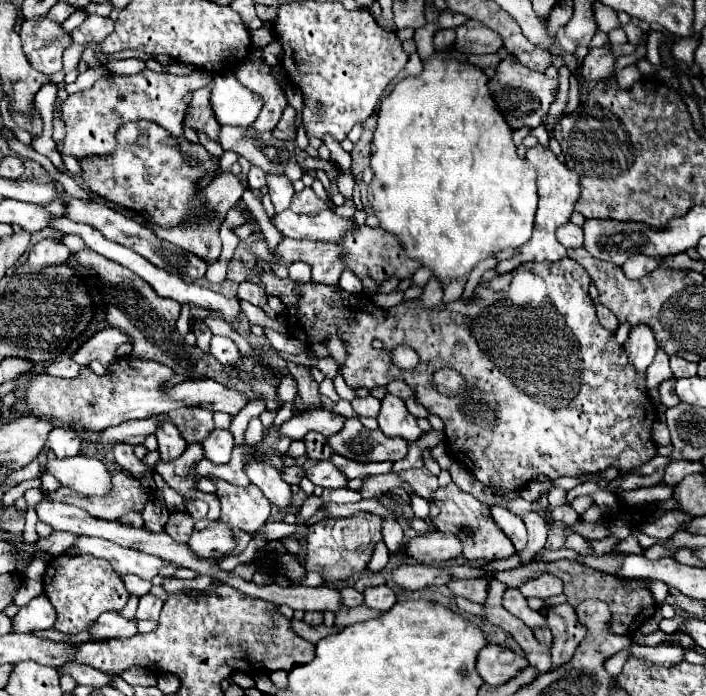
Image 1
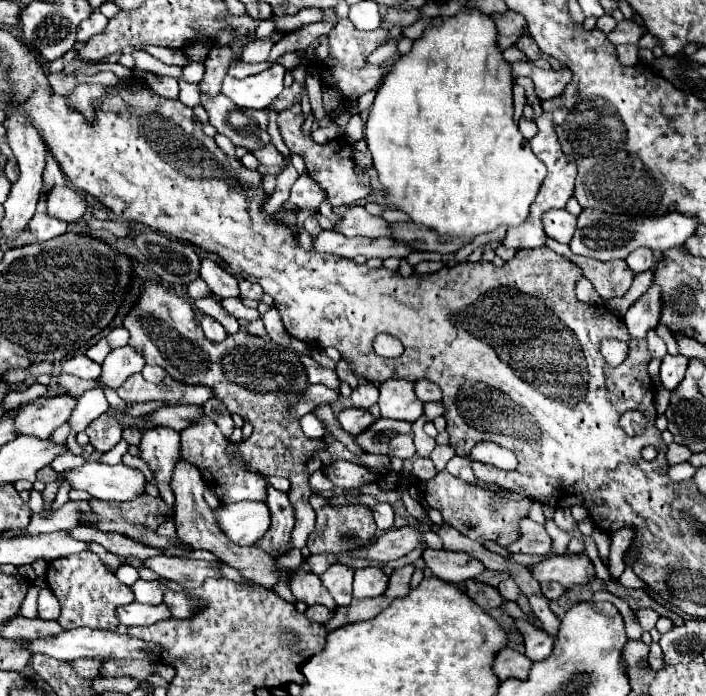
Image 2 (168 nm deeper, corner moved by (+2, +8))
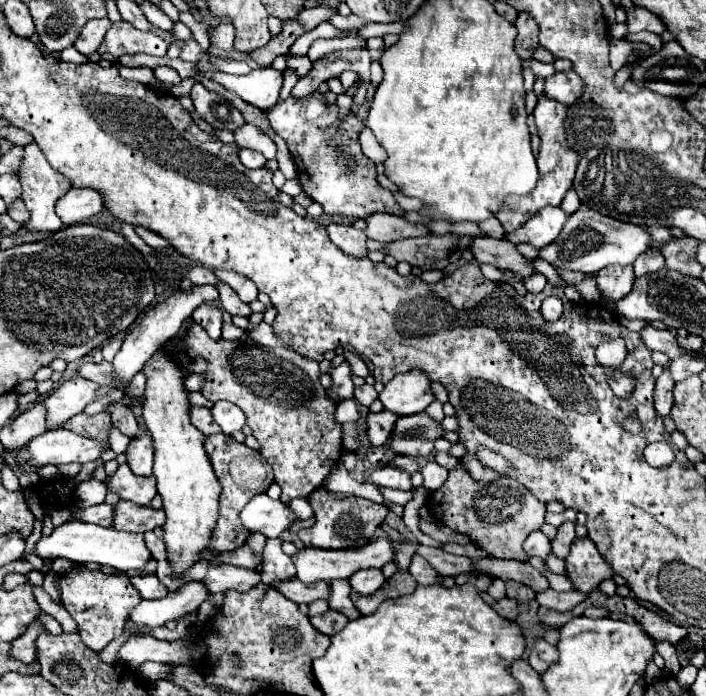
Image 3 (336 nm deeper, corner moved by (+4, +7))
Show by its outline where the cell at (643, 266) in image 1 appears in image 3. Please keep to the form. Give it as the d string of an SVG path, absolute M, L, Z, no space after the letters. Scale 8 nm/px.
M653 245L653 249L647 249L645 253L641 253L641 255L635 259L635 263L633 263L637 277L641 277L641 275L645 275L645 273L655 273L655 271L659 271L663 265L665 265L665 259L663 259L659 247L655 247L655 245Z

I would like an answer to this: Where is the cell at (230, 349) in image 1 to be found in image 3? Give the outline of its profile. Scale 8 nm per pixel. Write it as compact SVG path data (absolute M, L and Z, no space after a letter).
M203 303L193 311L193 321L197 321L211 339L221 337L221 307L215 303Z

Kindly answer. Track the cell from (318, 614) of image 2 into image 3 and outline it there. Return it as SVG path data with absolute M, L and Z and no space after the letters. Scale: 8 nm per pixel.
M329 609L329 611L323 613L323 615L311 617L311 623L313 623L313 627L315 627L319 633L333 637L335 633L339 633L339 631L349 623L349 619L347 619L343 613Z

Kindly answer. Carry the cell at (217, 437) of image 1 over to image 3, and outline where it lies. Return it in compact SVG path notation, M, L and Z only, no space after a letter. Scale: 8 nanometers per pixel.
M217 401L217 403L213 405L211 413L213 413L215 423L223 429L225 435L231 435L233 431L243 429L245 423L247 423L245 413L243 413L237 405L233 405L233 403L229 403L229 401Z

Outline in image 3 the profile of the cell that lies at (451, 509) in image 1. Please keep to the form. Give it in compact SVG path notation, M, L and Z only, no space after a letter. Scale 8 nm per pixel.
M463 465L449 471L445 485L429 495L429 505L439 523L469 535L475 545L497 559L529 561L523 551L523 541L531 531L541 529L545 523L545 503L537 501L521 483L505 475L495 481L473 481Z

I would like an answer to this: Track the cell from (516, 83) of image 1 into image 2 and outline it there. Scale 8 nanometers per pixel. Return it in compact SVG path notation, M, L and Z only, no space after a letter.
M535 66L531 72L531 80L535 84L537 98L543 102L543 100L551 100L563 94L565 86L571 82L571 70L563 68L555 72L555 70L545 70L545 68Z

